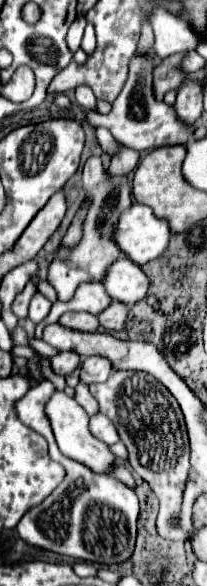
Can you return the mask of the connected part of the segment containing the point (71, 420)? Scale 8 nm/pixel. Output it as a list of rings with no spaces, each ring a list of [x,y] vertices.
[[[56,390],[56,392],[50,396],[50,400],[48,400],[44,412],[46,412],[48,420],[50,420],[50,426],[52,426],[52,430],[54,430],[54,436],[56,436],[56,442],[58,442],[60,450],[62,450],[68,458],[78,460],[78,462],[86,464],[90,470],[100,472],[100,474],[102,474],[102,472],[112,472],[112,466],[116,464],[114,454],[108,450],[108,446],[106,446],[104,442],[96,440],[96,438],[90,434],[90,430],[88,430],[88,414],[84,412],[84,408],[82,408],[74,398],[70,398],[68,394]]]

